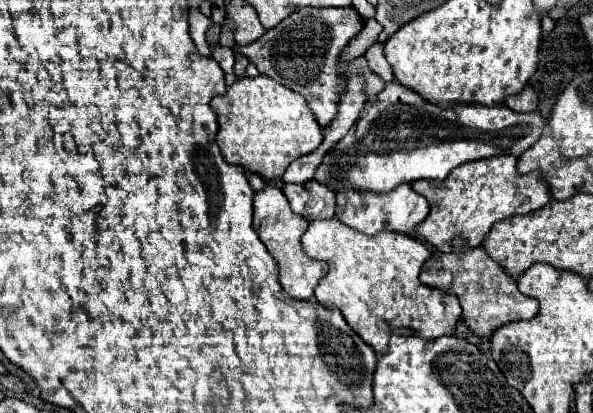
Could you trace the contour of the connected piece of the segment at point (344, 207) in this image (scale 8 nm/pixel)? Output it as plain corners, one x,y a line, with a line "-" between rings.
402,184
390,194
354,194
354,190
342,190
336,194
336,218
364,234
392,230
406,236
416,236
416,228
428,216
428,212
430,206
426,198
416,194
410,184

